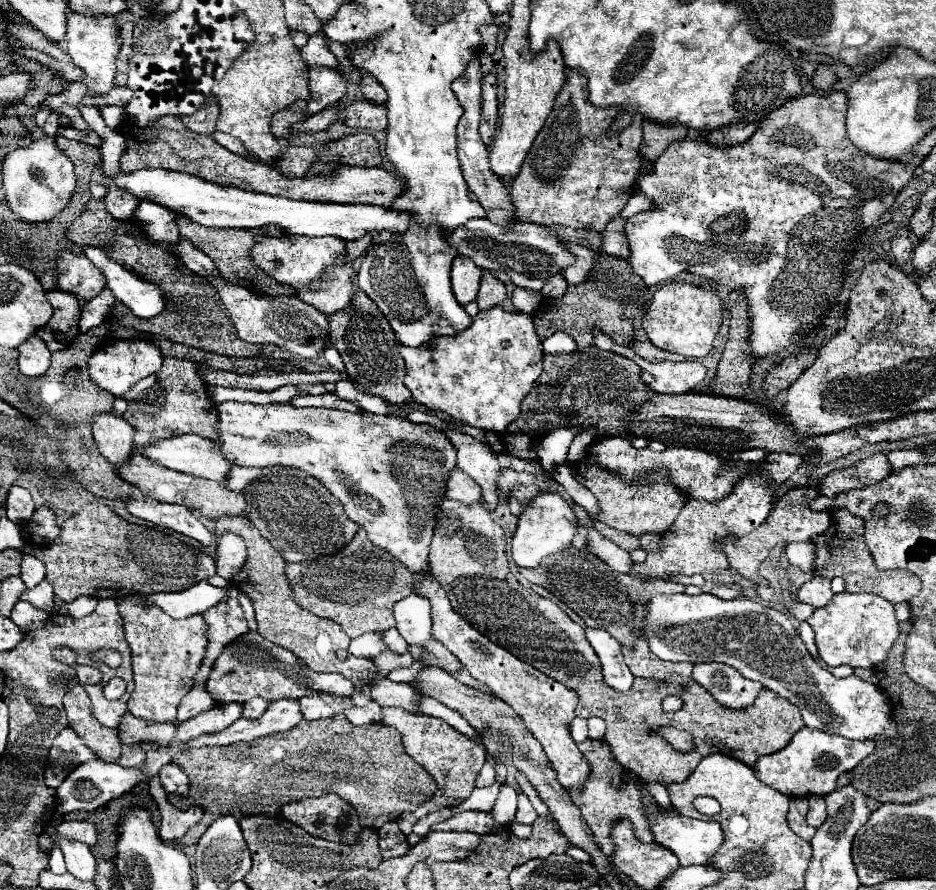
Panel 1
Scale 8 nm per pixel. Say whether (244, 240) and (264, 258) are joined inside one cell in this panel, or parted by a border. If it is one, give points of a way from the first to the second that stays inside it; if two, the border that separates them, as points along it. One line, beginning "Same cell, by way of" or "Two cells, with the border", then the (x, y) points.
Two cells, with the border (283, 238), (270, 238), (269, 236), (257, 238), (251, 251), (254, 264), (258, 268), (265, 270), (266, 274), (269, 274), (279, 282)

